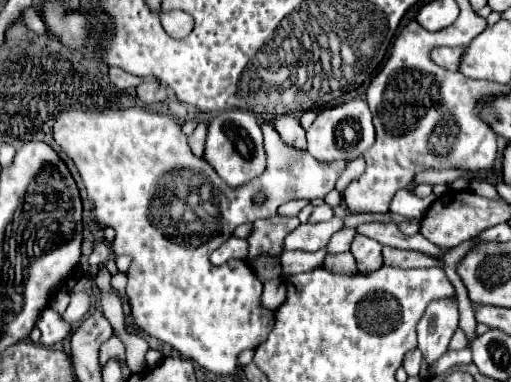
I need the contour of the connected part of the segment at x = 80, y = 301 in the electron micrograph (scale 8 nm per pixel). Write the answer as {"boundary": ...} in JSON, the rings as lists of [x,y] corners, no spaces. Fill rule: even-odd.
{"boundary":[[[75,292],[71,296],[71,304],[65,310],[63,318],[69,320],[73,326],[77,326],[85,318],[85,314],[91,310],[91,304],[93,304],[93,300],[91,300],[91,296],[87,292]]]}

